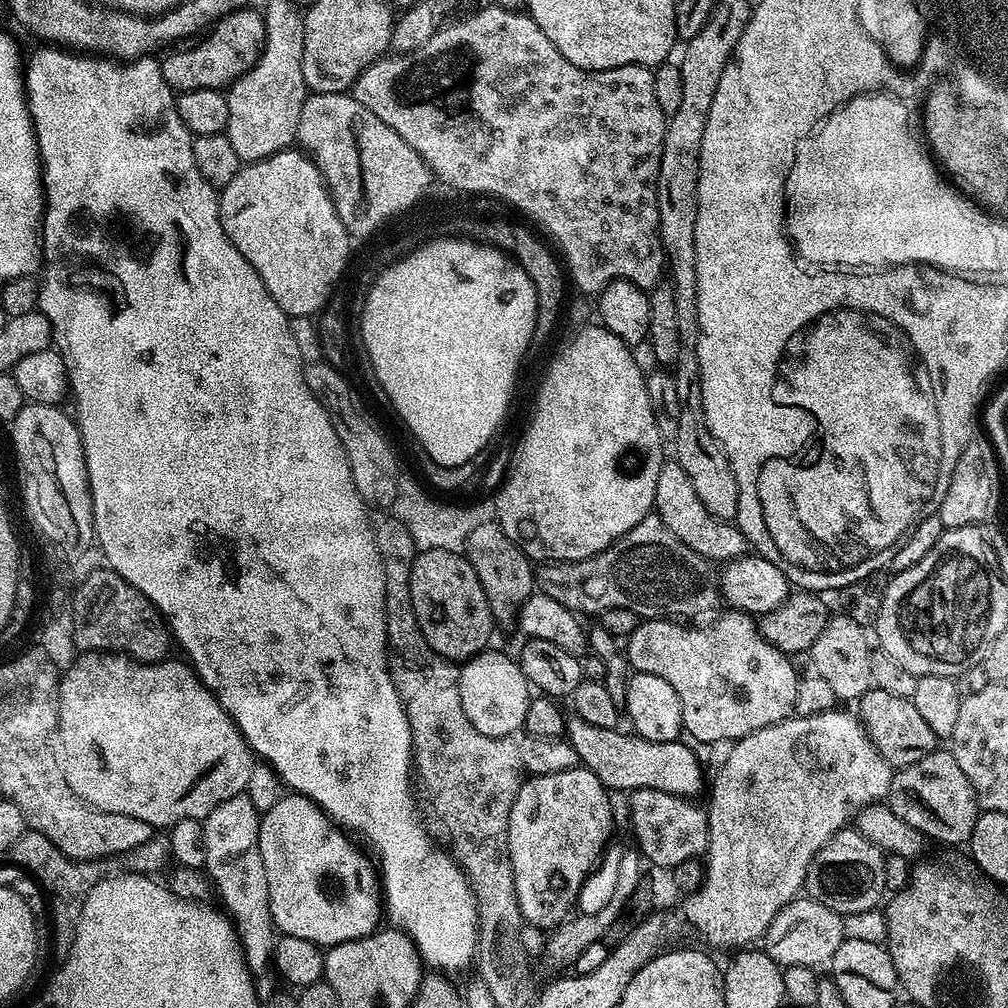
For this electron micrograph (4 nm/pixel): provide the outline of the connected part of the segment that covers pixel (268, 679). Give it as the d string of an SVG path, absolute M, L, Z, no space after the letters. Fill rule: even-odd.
M40 46L40 49L38 49L38 50L37 50L37 52L36 52L36 53L34 53L34 54L33 54L33 56L32 56L32 57L30 57L30 58L29 58L29 60L28 60L28 57L27 57L27 60L26 60L26 67L25 67L25 68L24 68L24 69L23 69L23 74L24 74L24 90L25 90L25 92L27 92L27 94L28 94L28 109L29 109L29 110L30 110L30 114L31 114L31 115L32 115L32 124L33 124L33 125L34 125L34 126L35 126L35 127L36 127L36 141L37 141L37 142L38 142L38 154L39 154L39 155L40 155L40 173L42 173L42 174L43 174L43 175L44 175L44 223L43 223L43 225L42 225L42 227L41 227L41 229L40 229L40 246L41 246L41 249L42 249L42 277L43 277L43 276L44 276L44 280L43 280L43 279L41 279L41 280L40 280L40 281L39 281L39 285L40 285L40 303L39 303L39 305L38 305L38 308L39 308L39 311L42 311L42 312L44 312L44 313L45 313L45 314L46 314L46 318L47 318L47 319L48 319L48 321L49 321L49 322L50 322L50 326L51 326L51 327L52 327L52 343L53 343L53 345L54 345L54 348L55 348L55 351L57 351L57 352L59 352L59 353L60 353L60 357L61 357L61 358L62 358L62 362L63 362L63 363L64 363L64 365L65 365L65 366L66 366L66 374L67 374L67 375L68 375L68 386L69 386L69 389L70 389L70 396L71 396L71 399L73 399L73 398L74 398L74 399L76 399L76 412L75 412L75 411L74 411L74 419L75 419L75 422L76 422L76 426L77 426L77 428L79 428L79 429L80 429L80 441L81 441L81 442L82 442L82 446L83 446L83 447L84 447L84 457L85 457L85 458L86 458L86 470L87 470L87 471L88 471L88 485L89 485L89 486L90 486L90 494L91 494L91 495L92 495L92 513L93 513L93 514L94 514L94 530L95 530L95 531L96 531L96 535L95 535L95 537L94 537L94 540L95 540L95 543L96 543L96 544L97 544L97 545L98 545L98 548L99 548L99 544L100 544L100 552L101 552L101 554L102 554L102 555L104 555L104 560L103 560L103 563L104 563L104 564L105 564L105 565L107 565L107 567L109 567L109 568L111 568L111 569L112 569L112 571L114 571L114 572L117 572L117 574L118 574L118 575L119 575L119 576L121 576L121 578L122 578L122 579L124 579L124 580L125 580L125 581L126 581L126 582L130 582L130 586L134 586L134 590L138 590L138 591L139 591L139 592L140 592L140 593L141 593L141 594L143 594L143 596L145 596L145 598L146 598L146 599L147 599L147 600L148 600L148 601L150 601L150 602L151 602L151 604L153 604L153 605L154 605L154 607L155 607L155 608L156 608L156 611L157 611L157 612L159 612L159 613L160 613L160 615L161 615L161 617L162 617L162 619L163 619L163 621L164 621L164 623L165 623L165 624L167 624L167 626L168 626L168 631L169 631L169 633L170 633L170 636L171 636L171 639L172 639L172 640L173 640L173 641L175 641L175 643L176 643L176 640L177 640L177 642L178 642L178 643L180 643L180 648L181 648L181 650L182 650L182 651L184 651L184 652L185 652L185 654L184 654L184 653L183 653L183 655L184 655L184 656L185 656L185 657L186 657L186 660L187 660L187 663L188 663L188 664L189 664L189 665L190 665L190 667L191 667L191 669L192 669L192 671L193 671L193 672L195 672L195 673L196 673L196 675L197 675L197 676L199 676L199 677L200 677L200 681L201 681L201 682L202 682L202 683L204 683L204 685L205 685L205 687L207 687L207 688L208 688L208 689L209 689L209 691L211 691L211 692L212 692L212 694L213 694L213 696L214 696L214 698L215 698L215 699L216 699L216 701L218 701L218 703L219 703L219 704L220 704L220 705L221 705L221 706L222 706L222 710L226 710L226 714L227 714L227 715L228 715L228 716L229 716L229 718L230 718L230 719L232 719L232 720L233 720L233 722L234 722L234 723L236 723L236 729L238 729L238 731L239 731L239 732L240 732L240 733L241 733L241 735L243 735L243 736L244 736L244 740L245 740L245 742L246 742L246 743L248 743L248 746L249 746L249 748L251 748L251 749L252 749L252 751L253 751L253 753L255 753L255 755L256 755L256 756L257 756L257 757L259 757L259 759L260 759L260 760L261 760L261 761L263 761L263 763L265 763L265 764L268 764L268 765L269 765L269 766L270 766L270 767L271 767L271 768L273 768L273 770L275 770L275 772L276 772L276 777L277 777L277 778L279 778L279 780L280 780L280 783L281 783L281 785L283 785L283 787L284 787L284 788L285 788L285 789L288 789L288 790L291 790L291 791L292 791L292 792L293 792L293 793L295 793L295 795L298 795L298 796L304 796L304 797L305 797L305 798L307 798L307 799L308 799L308 800L312 800L312 801L313 801L313 803L315 803L315 804L316 804L316 805L317 805L317 807L319 807L319 808L320 808L320 809L321 809L321 810L323 810L323 812L325 812L325 814L326 814L326 815L328 815L328 817L330 817L330 818L331 818L331 819L332 819L332 822L333 822L333 824L339 824L339 825L340 825L340 827L341 827L341 828L343 828L343 829L344 829L344 831L345 831L345 832L347 832L347 833L349 833L349 834L355 834L355 835L356 835L356 836L357 836L357 837L359 837L359 839L360 839L360 840L361 840L361 841L362 841L362 844L363 844L363 840L362 840L362 839L364 839L364 844L365 844L365 845L364 845L364 844L363 844L363 847L364 847L364 848L365 848L365 849L367 849L367 851L368 851L368 852L369 852L369 853L371 853L371 855L372 855L372 856L373 856L373 857L374 857L374 860L375 860L375 863L376 863L376 864L377 864L377 865L378 865L378 883L379 883L379 885L380 885L380 887L381 887L381 889L382 889L382 908L383 908L383 911L384 911L384 912L385 912L385 913L386 913L386 920L388 920L388 921L387 921L387 923L388 923L388 924L389 924L389 925L391 925L391 927L393 927L393 928L395 928L395 929L397 929L397 930L399 930L399 931L402 931L402 932L405 932L405 933L406 933L406 935L408 935L408 937L410 937L410 938L411 938L411 939L412 939L412 942L413 942L413 944L414 944L414 946L415 946L415 947L416 947L416 950L417 950L417 952L419 952L419 953L420 953L420 958L421 958L421 961L423 961L423 963L424 963L424 964L425 964L425 965L427 965L427 967L428 967L428 968L429 968L429 969L432 969L432 970L435 970L435 971L437 971L437 972L439 972L439 973L441 973L441 974L453 974L453 973L452 973L452 972L460 972L460 971L462 971L462 970L463 970L463 968L469 968L469 969L471 969L471 968L472 968L472 967L473 967L473 964L474 964L474 961L475 961L475 959L476 959L476 933L477 933L477 931L478 931L478 929L479 929L479 926L480 926L480 915L479 915L479 914L478 914L478 906L477 906L477 905L476 905L476 895L475 895L475 894L474 894L474 890L473 890L473 889L472 889L472 884L471 884L471 882L469 882L469 881L468 881L468 876L467 876L467 874L465 874L465 872L464 872L464 871L463 871L463 870L462 870L462 869L460 869L460 864L459 864L459 862L458 862L458 861L457 861L457 860L456 860L456 857L455 857L455 856L453 856L453 855L451 855L451 854L450 854L450 852L449 852L449 849L448 849L448 848L447 848L447 847L444 847L444 848L439 848L439 846L438 846L438 845L436 845L436 844L435 844L435 842L434 842L434 841L432 841L432 836L431 836L431 834L430 834L430 833L428 833L428 828L427 828L427 826L426 826L426 825L424 825L424 820L423 820L423 818L422 818L422 817L420 817L420 808L419 808L419 806L418 806L418 805L416 805L416 796L415 796L415 794L414 794L414 793L412 793L412 780L413 780L413 781L414 781L414 761L413 761L413 758L412 758L412 731L411 731L411 730L410 730L410 722L409 722L409 721L408 721L408 719L407 719L407 718L406 718L406 710L405 710L405 709L404 709L404 703L403 703L403 702L401 702L401 700L400 700L400 695L399 695L399 694L398 694L398 690L397 690L397 689L396 689L396 687L395 687L395 686L394 686L394 682L393 682L393 681L392 681L392 679L391 679L391 678L390 678L390 670L389 670L389 669L388 669L388 635L387 635L387 634L386 634L386 574L385 574L385 573L384 573L384 571L383 571L383 570L382 570L382 558L381 558L381 557L380 557L380 555L379 555L379 554L378 554L378 550L377 550L377 549L376 549L376 533L375 533L375 531L374 531L374 524L373 524L373 521L371 521L371 522L370 522L370 521L368 521L368 515L370 515L370 512L369 512L369 509L368 509L368 508L367 508L367 507L366 507L366 505L365 505L365 502L364 502L364 499L363 499L363 498L361 498L361 497L360 497L360 495L359 495L359 494L358 494L358 490L357 490L357 489L356 489L356 487L355 487L355 486L354 486L354 478L353 478L353 477L352 477L352 475L351 475L351 474L350 474L350 462L349 462L349 461L348 461L348 459L347 459L347 458L346 458L346 450L342 450L342 442L338 442L338 434L334 434L334 426L333 426L333 425L332 425L332 423L331 423L331 422L330 422L330 418L329 418L329 417L328 417L328 415L327 415L327 414L326 414L326 410L325 410L325 409L324 409L324 408L323 408L323 406L321 406L321 404L320 404L320 403L319 403L319 402L318 402L318 398L314 398L314 394L313 394L313 393L312 393L312 391L311 391L311 390L310 390L310 386L306 386L306 378L305 378L305 377L304 377L304 369L305 369L305 367L306 367L306 365L305 365L305 362L304 362L304 359L303 359L303 358L302 358L302 354L298 354L298 342L294 342L294 334L293 334L293 333L292 333L292 326L291 326L291 323L290 323L290 317L289 317L289 316L288 316L288 315L287 315L287 314L285 314L285 313L284 313L284 311L283 311L283 310L282 310L282 306L278 306L278 302L274 302L274 298L273 298L273 297L272 297L272 295L271 295L271 294L269 294L269 292L268 292L268 291L267 291L267 290L266 290L266 286L265 286L265 285L264 285L264 283L263 283L263 282L262 282L262 278L258 278L258 270L254 270L254 266L250 266L250 262L246 262L246 258L242 258L242 254L241 254L241 253L240 253L240 252L239 252L239 251L238 251L238 249L236 249L236 247L235 247L235 246L234 246L234 245L233 245L233 244L231 244L231 242L230 242L230 241L228 241L228 239L227 239L227 238L226 238L226 230L222 230L222 222L221 222L221 221L220 221L220 198L219 198L219 195L218 195L218 192L217 192L217 189L215 189L215 188L213 188L213 187L212 187L212 185L211 185L211 184L208 184L208 183L207 183L207 182L206 182L206 178L202 178L202 174L201 174L201 173L200 173L200 171L199 171L199 170L198 170L198 162L194 162L194 146L193 146L193 145L192 145L192 141L193 141L193 139L194 139L194 137L193 137L193 134L192 134L192 132L191 132L191 131L190 131L190 130L189 130L189 129L188 129L188 127L187 127L187 126L186 126L186 122L182 122L182 118L181 118L181 117L180 117L180 115L179 115L179 114L178 114L178 106L177 106L177 105L176 105L176 97L177 97L177 93L175 93L175 92L173 92L173 90L172 90L172 87L171 87L171 86L170 86L170 85L169 85L169 84L168 84L168 83L167 83L167 82L166 82L166 78L162 78L162 70L161 70L161 69L160 69L160 60L159 60L159 59L157 59L157 57L156 57L156 56L155 56L155 55L151 55L151 56L140 56L140 57L138 57L138 59L137 59L137 60L126 60L126 61L122 61L122 60L118 60L118 59L115 59L115 58L109 58L109 57L107 57L107 56L105 56L105 55L103 55L103 54L81 54L81 53L79 53L79 52L73 52L73 51L71 51L71 50L69 50L69 49L67 49L67 48L62 48L62 47L59 47L59 46Z

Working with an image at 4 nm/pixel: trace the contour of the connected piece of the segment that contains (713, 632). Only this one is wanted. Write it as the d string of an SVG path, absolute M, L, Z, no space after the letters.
M728 610L725 616L717 615L713 624L708 624L705 628L687 628L687 623L677 622L675 619L667 620L649 620L645 619L640 622L636 629L626 637L626 657L628 667L632 672L645 672L646 674L658 674L658 678L662 678L666 682L670 682L670 686L674 686L674 694L678 694L678 702L682 702L682 722L684 723L683 731L688 732L696 740L701 740L704 744L720 744L723 740L727 742L735 742L741 740L746 734L750 734L754 730L762 730L771 724L777 724L779 720L787 720L793 715L796 706L796 681L798 672L792 669L792 664L785 653L780 652L774 646L770 646L770 642L766 642L764 636L761 636L757 621L753 619L749 613L739 610Z

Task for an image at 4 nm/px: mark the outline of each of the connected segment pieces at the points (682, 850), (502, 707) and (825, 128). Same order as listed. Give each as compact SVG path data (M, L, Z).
M637 788L626 800L626 820L632 823L632 832L636 835L635 847L645 861L657 864L660 868L674 870L682 862L703 857L708 850L708 813L696 805L695 799L686 796L666 794L662 790Z
M492 651L479 652L459 665L458 698L462 698L462 710L466 710L466 718L478 734L515 737L524 727L526 710L533 699L530 685L513 657L511 660L504 652Z
M865 92L862 96L855 96L852 100L848 100L842 106L838 106L833 112L827 116L825 120L820 121L819 124L813 128L806 138L802 138L802 142L798 142L798 150L794 154L794 162L792 169L788 175L788 181L784 187L784 230L785 233L799 259L808 266L823 266L828 270L879 270L885 266L895 266L898 264L928 264L931 268L943 268L946 272L953 274L983 274L987 268L993 268L994 262L997 261L1000 252L1002 251L1002 244L999 244L998 234L994 229L990 228L989 223L986 222L983 211L976 207L973 212L968 212L968 206L972 203L971 199L965 198L951 183L946 182L945 177L938 171L937 165L934 163L933 157L916 141L916 136L912 133L912 128L908 125L908 108L903 99L890 96L885 92Z

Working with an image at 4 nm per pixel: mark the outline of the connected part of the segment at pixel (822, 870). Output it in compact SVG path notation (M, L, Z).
M849 826L835 832L814 854L804 879L804 888L811 899L822 906L840 913L842 917L858 914L859 911L875 909L885 899L884 883L889 883L890 868L884 865L886 853L874 842Z

